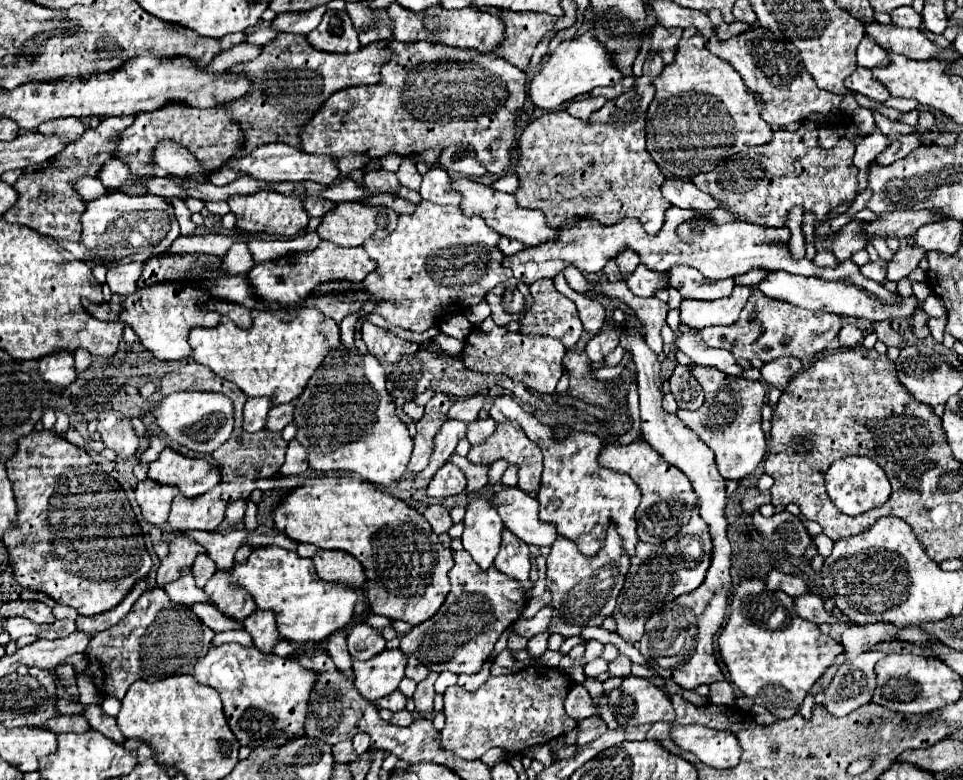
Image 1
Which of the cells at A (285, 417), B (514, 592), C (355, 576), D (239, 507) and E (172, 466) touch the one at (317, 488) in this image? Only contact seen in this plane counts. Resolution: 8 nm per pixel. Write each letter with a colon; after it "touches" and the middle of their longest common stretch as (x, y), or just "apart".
A: apart
B: touches (447, 594)
C: touches (353, 557)
D: apart
E: apart

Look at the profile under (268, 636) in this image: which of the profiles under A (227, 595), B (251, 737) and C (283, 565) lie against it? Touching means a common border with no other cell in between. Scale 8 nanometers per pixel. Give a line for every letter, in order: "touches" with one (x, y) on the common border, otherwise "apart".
A: touches (249, 615)
B: touches (260, 651)
C: touches (275, 620)

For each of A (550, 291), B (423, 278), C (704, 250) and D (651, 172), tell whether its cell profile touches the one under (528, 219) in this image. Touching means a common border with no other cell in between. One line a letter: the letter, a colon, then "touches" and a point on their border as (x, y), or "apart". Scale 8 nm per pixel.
A: apart
B: touches (480, 217)
C: touches (545, 242)
D: touches (526, 208)

